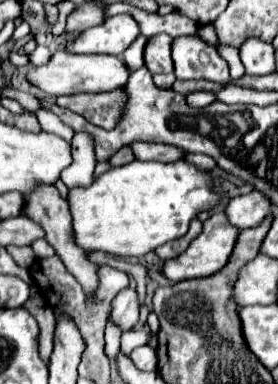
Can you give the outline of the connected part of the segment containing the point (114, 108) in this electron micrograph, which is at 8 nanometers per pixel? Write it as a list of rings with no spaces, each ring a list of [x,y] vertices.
[[[122,86],[114,88],[112,92],[100,92],[100,94],[58,96],[58,106],[70,108],[82,114],[94,126],[100,126],[106,130],[112,130],[120,122],[126,102],[128,102],[128,94]]]

